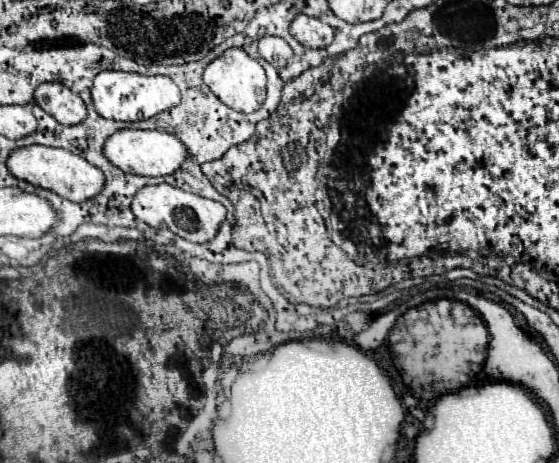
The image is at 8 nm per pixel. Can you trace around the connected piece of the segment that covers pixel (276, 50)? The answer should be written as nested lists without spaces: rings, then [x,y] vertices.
[[[263,36],[259,40],[259,54],[273,66],[279,66],[283,68],[287,64],[287,60],[291,58],[293,50],[291,46],[279,38],[279,36]]]

